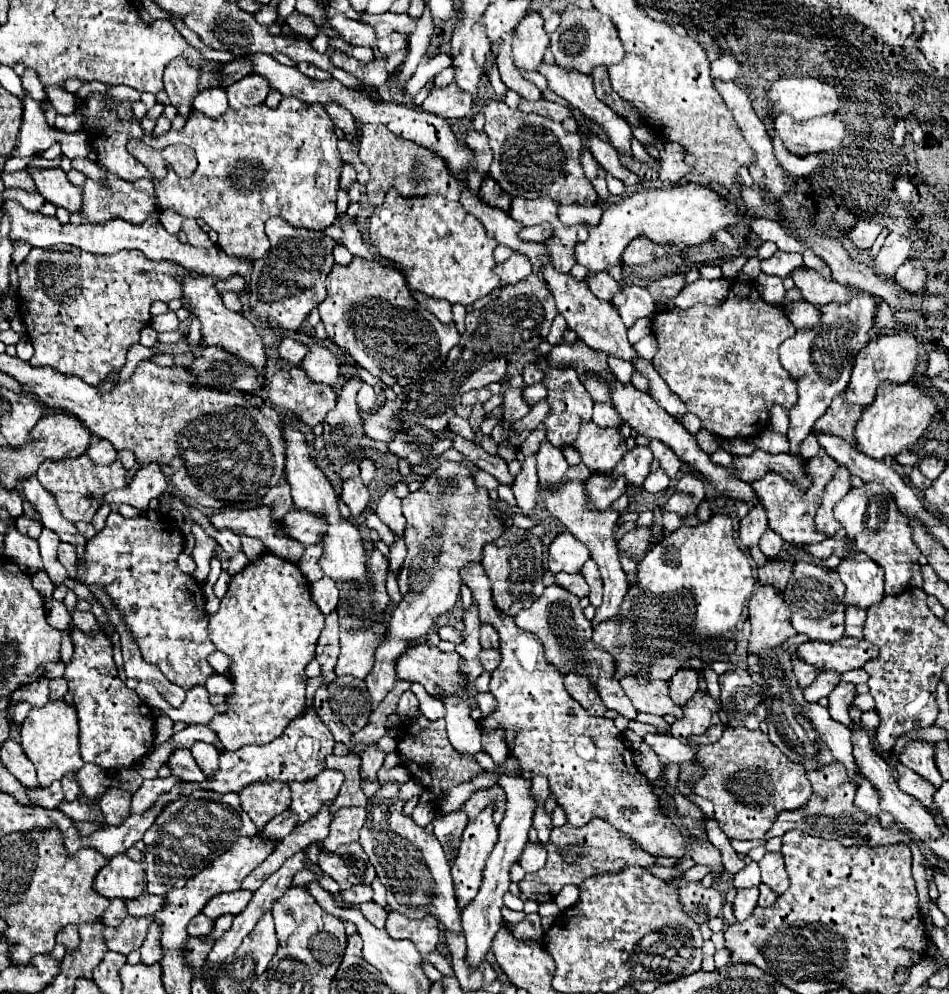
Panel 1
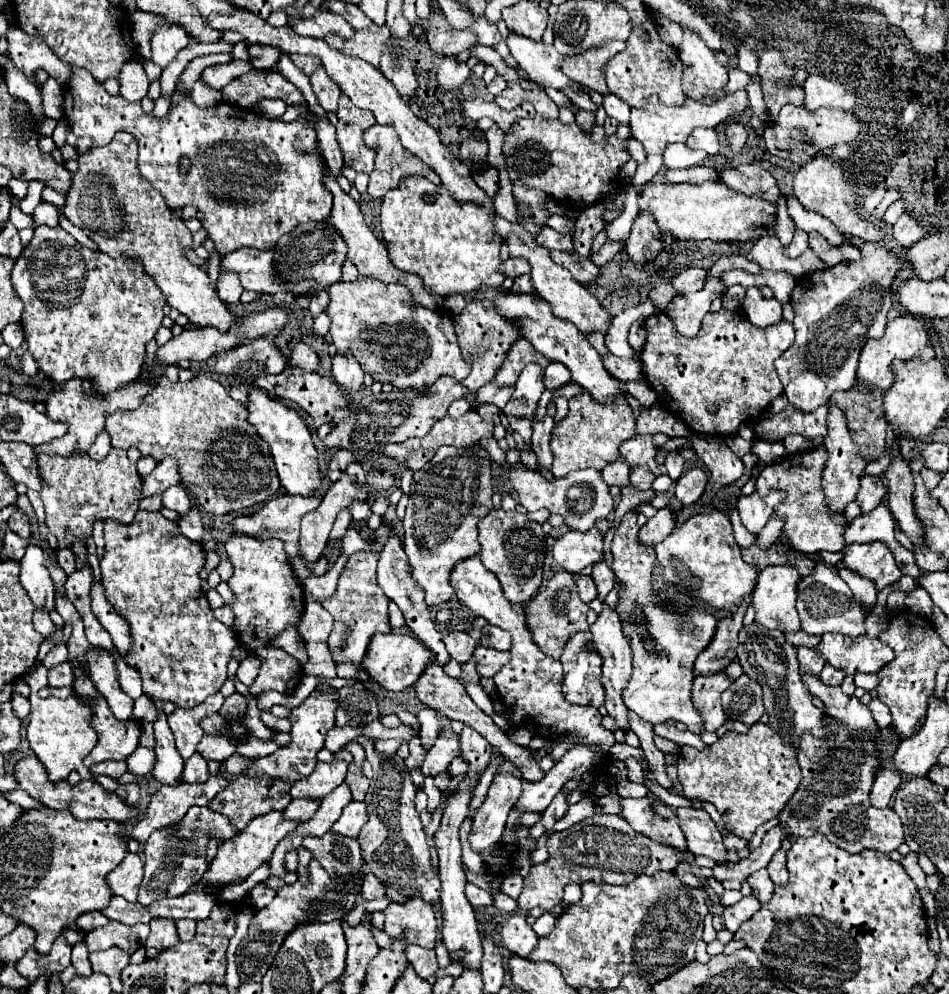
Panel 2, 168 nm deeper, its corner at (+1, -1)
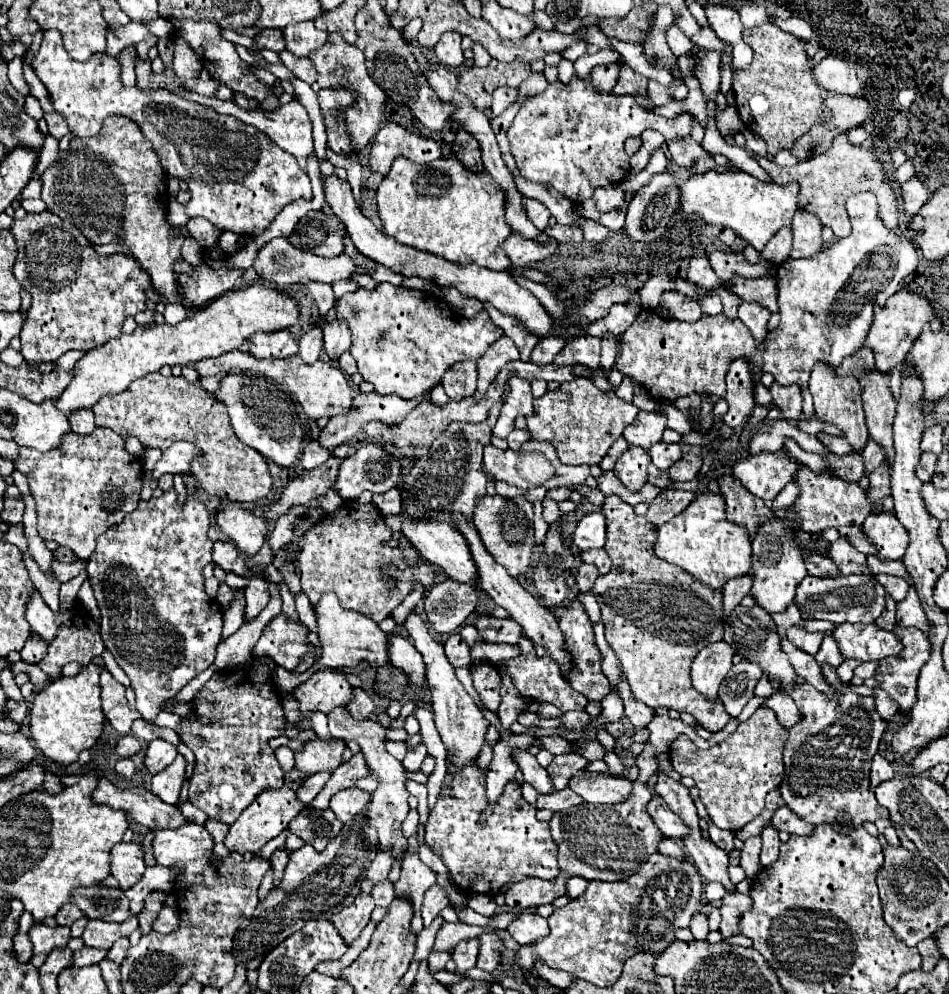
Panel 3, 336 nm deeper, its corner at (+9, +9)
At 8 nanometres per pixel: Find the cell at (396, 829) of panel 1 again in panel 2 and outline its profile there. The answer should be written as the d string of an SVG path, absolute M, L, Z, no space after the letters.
M367 737L357 739L367 755L367 761L373 765L373 781L365 797L365 805L369 809L369 821L359 831L359 845L363 851L363 859L367 869L385 885L387 899L405 903L411 893L421 893L423 901L435 905L441 895L441 879L435 867L431 865L431 847L427 843L427 835L423 831L421 819L415 811L415 793L413 781L403 759L379 755L373 749L373 741Z

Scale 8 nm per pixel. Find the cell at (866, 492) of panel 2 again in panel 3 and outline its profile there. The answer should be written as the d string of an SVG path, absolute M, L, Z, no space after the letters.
M869 441L867 445L865 445L865 449L863 449L863 459L865 459L865 469L867 469L867 473L871 473L871 471L875 471L881 463L883 463L883 459L885 459L885 451L881 451L881 447L877 447L877 443L873 443L873 441Z

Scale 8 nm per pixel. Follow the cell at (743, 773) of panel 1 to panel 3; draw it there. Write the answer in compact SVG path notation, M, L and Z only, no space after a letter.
M759 707L747 721L741 721L737 731L731 737L727 737L725 741L721 741L709 749L697 749L687 735L679 735L671 743L669 755L671 755L673 769L681 777L691 777L695 781L695 787L699 789L699 797L707 809L709 821L713 825L717 825L719 829L739 831L743 825L753 821L763 811L765 795L771 789L779 787L779 783L783 779L783 747L787 743L787 737L789 737L789 731L777 723L775 711L769 707Z

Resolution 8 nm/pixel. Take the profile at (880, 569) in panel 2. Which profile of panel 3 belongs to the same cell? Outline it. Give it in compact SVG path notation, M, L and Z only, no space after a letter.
M881 511L881 515L869 515L863 523L865 535L877 545L881 561L895 561L905 555L905 547L909 545L909 535L905 535L905 527L897 523L893 511Z

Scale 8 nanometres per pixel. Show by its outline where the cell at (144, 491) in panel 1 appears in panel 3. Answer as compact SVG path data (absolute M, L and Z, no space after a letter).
M177 441L173 443L169 449L163 451L161 459L155 463L153 469L153 477L159 479L165 473L189 473L189 465L191 459L195 459L197 455L201 455L201 451L197 451L197 447L193 447L193 443L187 441Z

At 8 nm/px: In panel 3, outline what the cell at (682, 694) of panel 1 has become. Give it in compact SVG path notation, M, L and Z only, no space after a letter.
M741 575L737 579L729 579L729 583L725 583L723 587L723 609L725 609L725 615L729 615L745 595L749 595L751 591L751 575Z

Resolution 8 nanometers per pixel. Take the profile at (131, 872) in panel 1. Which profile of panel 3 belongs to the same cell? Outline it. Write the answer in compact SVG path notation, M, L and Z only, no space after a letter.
M117 843L111 849L111 875L119 881L119 887L127 891L145 873L143 849L137 843Z

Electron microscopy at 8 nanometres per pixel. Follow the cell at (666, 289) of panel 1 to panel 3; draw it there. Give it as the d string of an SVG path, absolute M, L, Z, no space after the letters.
M695 257L695 259L691 259L691 263L689 263L689 281L695 283L695 285L707 287L707 289L721 287L721 289L729 291L729 283L717 279L717 275L711 269L707 257Z

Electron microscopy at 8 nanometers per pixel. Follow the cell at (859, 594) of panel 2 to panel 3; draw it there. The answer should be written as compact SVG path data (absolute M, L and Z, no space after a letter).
M837 539L835 543L831 543L829 557L835 561L841 575L859 575L859 573L869 575L869 569L865 565L867 557L861 551L857 551L847 539Z

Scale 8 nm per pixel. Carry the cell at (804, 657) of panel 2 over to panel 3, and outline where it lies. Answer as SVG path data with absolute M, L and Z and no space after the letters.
M789 627L789 629L787 629L787 639L789 639L795 647L803 649L803 651L809 653L809 655L815 655L815 653L819 651L823 637L825 637L823 633L809 633L809 631L803 631L801 627Z

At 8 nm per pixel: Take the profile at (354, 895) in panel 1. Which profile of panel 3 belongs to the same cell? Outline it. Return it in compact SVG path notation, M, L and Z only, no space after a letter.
M379 851L377 857L373 859L371 867L369 867L369 879L373 883L379 883L379 881L385 881L387 879L387 873L391 871L393 867L393 851Z

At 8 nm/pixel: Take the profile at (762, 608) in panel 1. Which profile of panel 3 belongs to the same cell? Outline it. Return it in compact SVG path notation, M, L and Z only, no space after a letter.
M775 515L777 521L763 521L753 535L753 587L751 595L755 597L757 605L763 607L769 613L781 613L787 609L789 603L793 603L795 589L801 583L801 579L807 577L803 549L799 547L795 533L793 533L793 517L787 515Z

